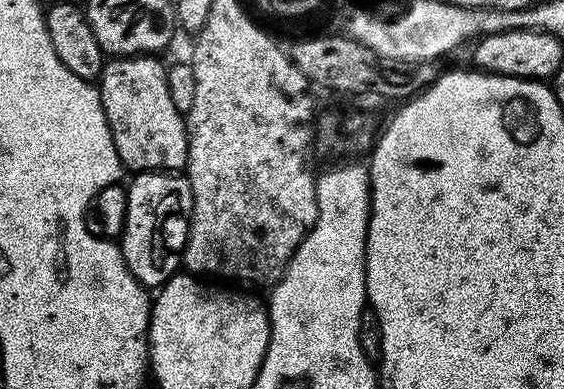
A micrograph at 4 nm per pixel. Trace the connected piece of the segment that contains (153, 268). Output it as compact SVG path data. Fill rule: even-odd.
M161 170L138 172L133 175L133 178L134 183L126 186L128 212L120 235L122 255L132 276L140 285L147 288L161 288L173 274L179 273L182 266L182 249L186 247L190 231L190 213L194 207L192 188L185 177L174 172Z

